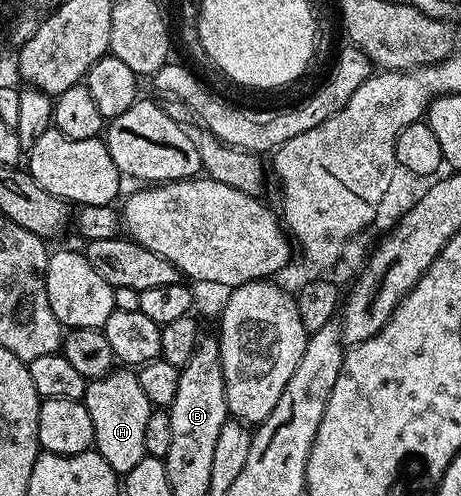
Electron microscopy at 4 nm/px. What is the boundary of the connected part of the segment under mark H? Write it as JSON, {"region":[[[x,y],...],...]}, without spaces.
{"region":[[[120,366],[102,378],[88,381],[82,403],[94,422],[94,448],[118,474],[134,470],[146,455],[146,422],[154,411],[142,382],[138,382],[136,372]]]}

